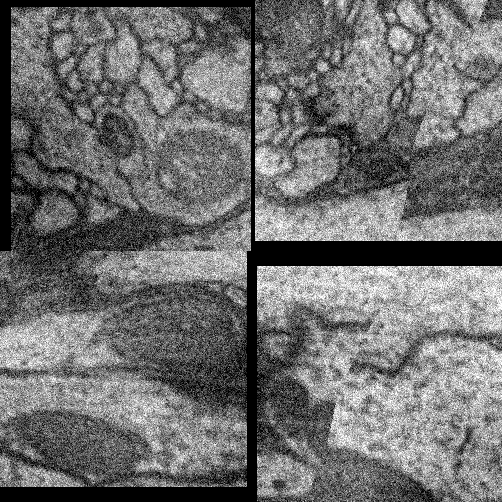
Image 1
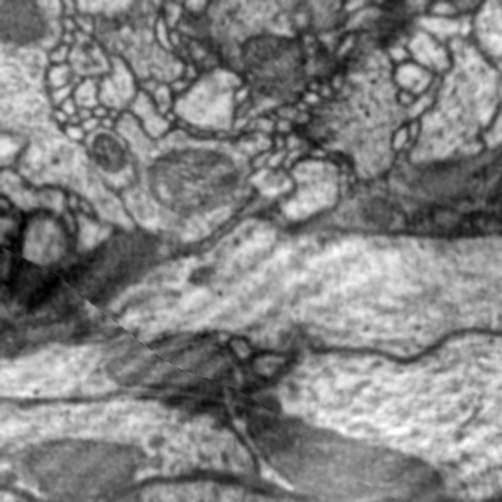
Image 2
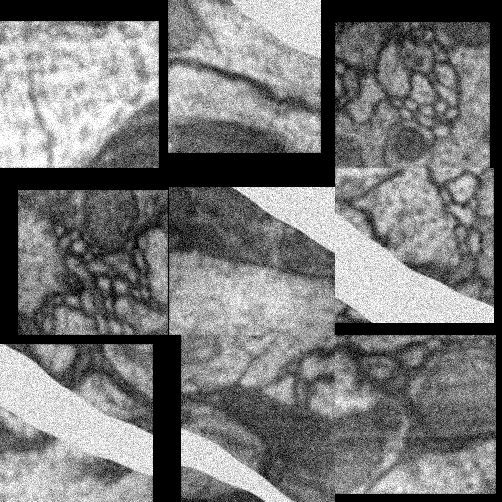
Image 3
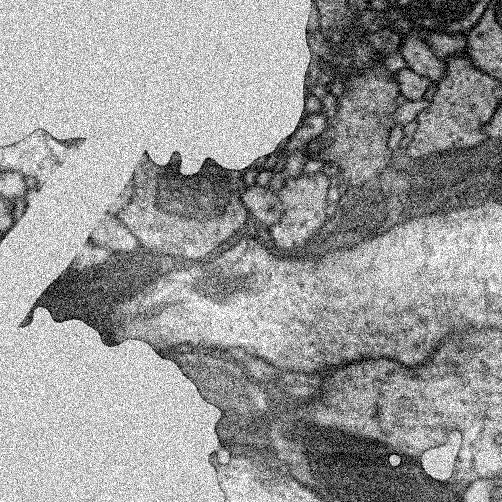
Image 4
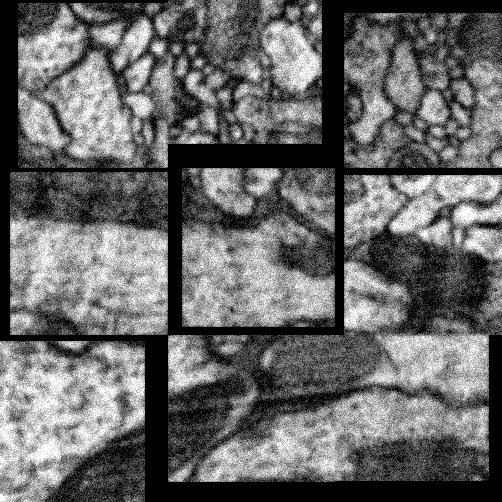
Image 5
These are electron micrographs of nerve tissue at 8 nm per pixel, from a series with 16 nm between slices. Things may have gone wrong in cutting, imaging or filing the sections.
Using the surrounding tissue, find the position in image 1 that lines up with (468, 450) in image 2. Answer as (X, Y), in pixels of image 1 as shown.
(466, 480)

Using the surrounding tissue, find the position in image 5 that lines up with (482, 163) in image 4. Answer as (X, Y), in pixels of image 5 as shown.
(57, 180)

